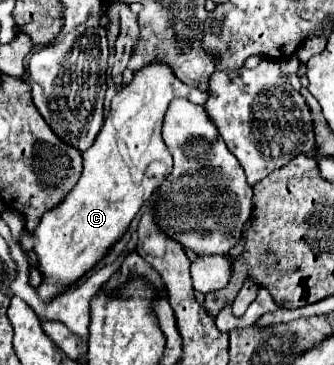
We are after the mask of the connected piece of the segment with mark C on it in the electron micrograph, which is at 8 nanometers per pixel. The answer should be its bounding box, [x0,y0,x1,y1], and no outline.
[19,60,207,300]

